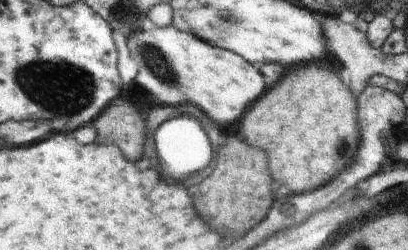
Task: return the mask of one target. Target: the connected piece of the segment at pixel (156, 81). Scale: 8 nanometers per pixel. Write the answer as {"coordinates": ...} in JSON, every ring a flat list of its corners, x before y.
{"coordinates":[[173,24,152,31,136,31,127,39,132,59,138,64,138,82,162,104,194,104,214,124,240,122,252,104,264,94,266,84,257,67,228,50,208,45,196,36,179,32]]}

